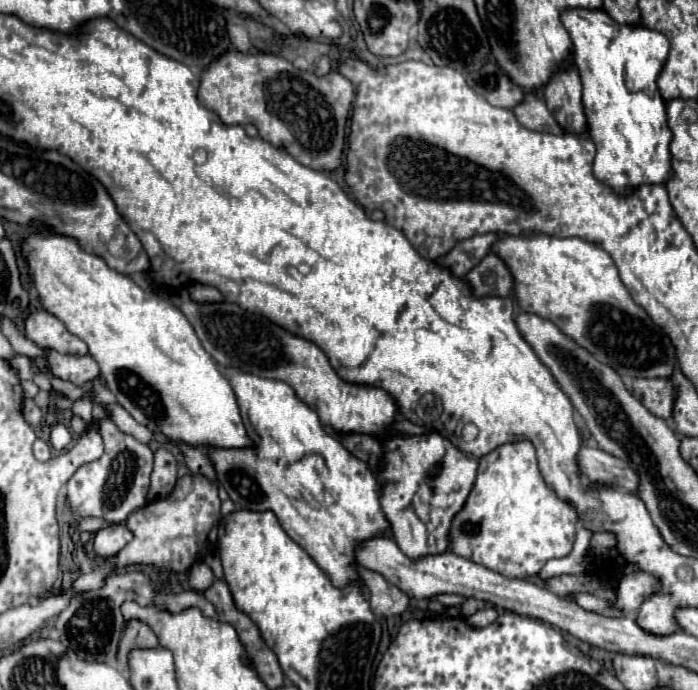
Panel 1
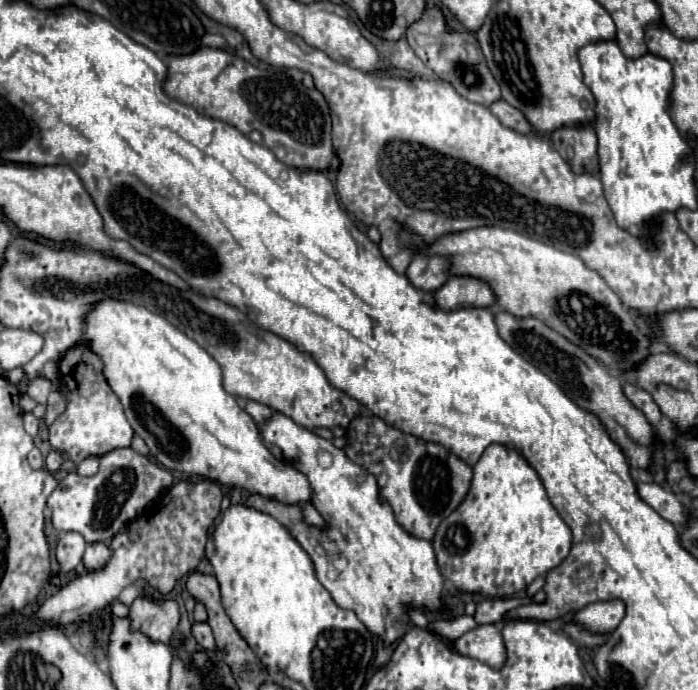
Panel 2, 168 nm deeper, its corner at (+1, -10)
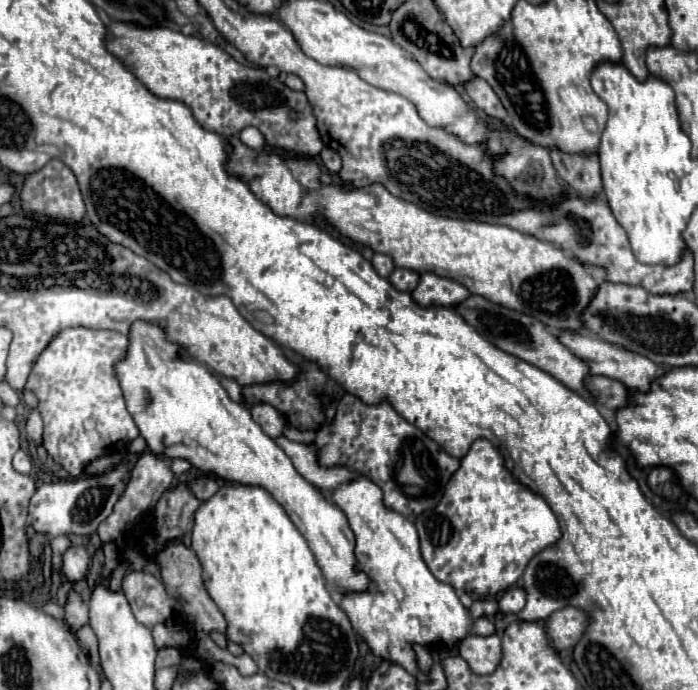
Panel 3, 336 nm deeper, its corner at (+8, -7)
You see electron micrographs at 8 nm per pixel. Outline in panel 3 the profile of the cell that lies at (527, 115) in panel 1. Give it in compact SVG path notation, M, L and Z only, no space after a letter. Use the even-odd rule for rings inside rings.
M475 77L473 81L469 81L469 85L465 85L465 91L467 91L467 95L471 97L471 101L473 101L479 109L483 109L489 117L499 119L499 121L503 121L503 119L507 117L505 107L501 105L499 97L495 95L495 91L491 89L491 85L489 85L487 81L481 81L481 79Z

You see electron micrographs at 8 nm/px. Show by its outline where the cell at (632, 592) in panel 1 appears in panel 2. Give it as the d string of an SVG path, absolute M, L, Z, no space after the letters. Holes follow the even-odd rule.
M620 600L594 602L574 614L574 622L592 634L612 632L624 618L624 604Z

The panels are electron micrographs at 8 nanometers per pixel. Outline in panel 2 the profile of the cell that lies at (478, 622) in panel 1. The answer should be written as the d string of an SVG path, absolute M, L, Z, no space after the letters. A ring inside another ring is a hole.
M482 624L482 626L462 634L454 642L454 648L462 656L476 658L496 670L500 670L506 660L504 640L500 636L500 630L494 624Z

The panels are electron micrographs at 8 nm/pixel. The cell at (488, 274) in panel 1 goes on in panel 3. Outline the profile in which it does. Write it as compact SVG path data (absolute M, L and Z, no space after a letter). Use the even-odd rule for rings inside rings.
M423 273L417 289L411 295L419 305L425 305L425 307L431 307L431 305L455 307L467 297L471 297L465 285L447 277L439 277L435 273Z

